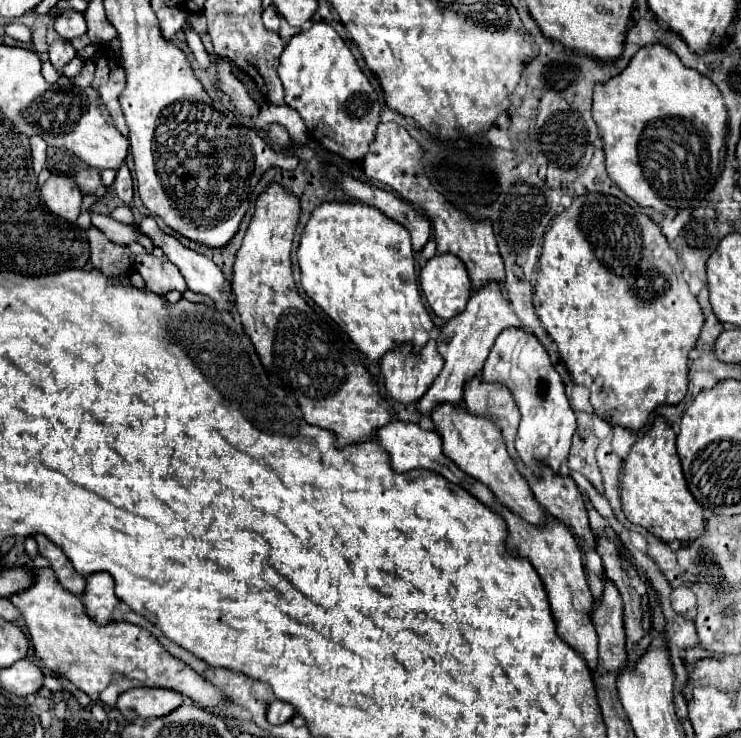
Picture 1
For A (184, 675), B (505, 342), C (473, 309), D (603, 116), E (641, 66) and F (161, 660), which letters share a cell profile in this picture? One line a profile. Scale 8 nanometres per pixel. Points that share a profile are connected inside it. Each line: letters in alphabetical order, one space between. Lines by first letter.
A F
B
C
D E

